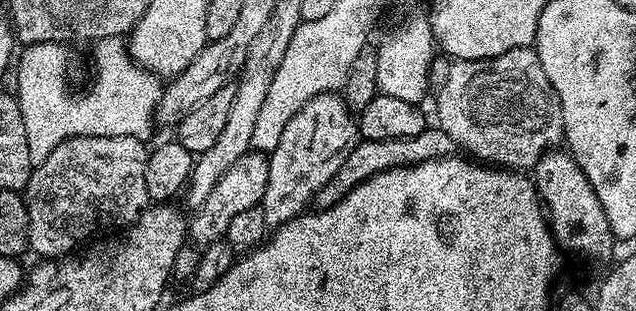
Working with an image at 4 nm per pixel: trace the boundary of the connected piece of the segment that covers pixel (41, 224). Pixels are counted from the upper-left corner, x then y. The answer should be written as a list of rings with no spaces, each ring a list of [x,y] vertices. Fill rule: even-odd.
[[[76,135],[51,149],[47,161],[34,166],[29,174],[29,183],[23,192],[29,205],[29,251],[45,259],[64,257],[88,244],[97,237],[92,235],[97,235],[100,231],[109,231],[112,227],[118,229],[130,227],[151,203],[145,180],[147,158],[145,146],[142,140],[133,135],[123,137]]]

